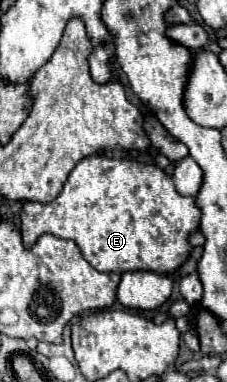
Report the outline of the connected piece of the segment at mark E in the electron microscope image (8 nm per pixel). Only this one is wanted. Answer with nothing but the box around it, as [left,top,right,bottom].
[20,154,202,276]

